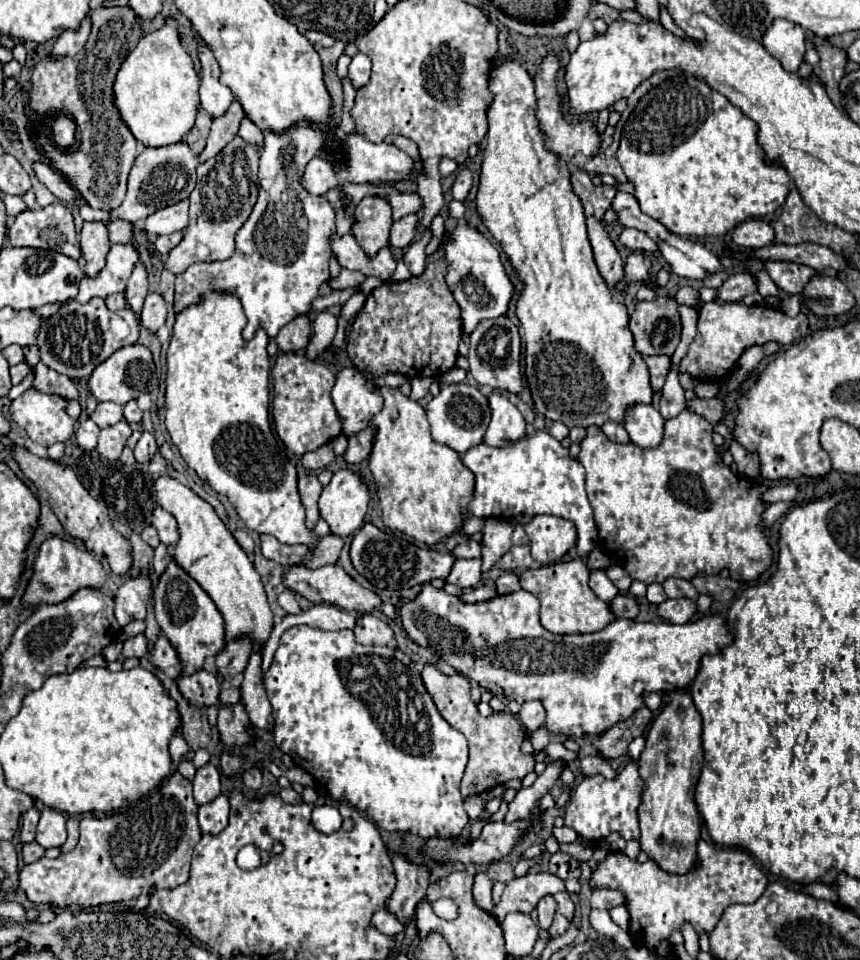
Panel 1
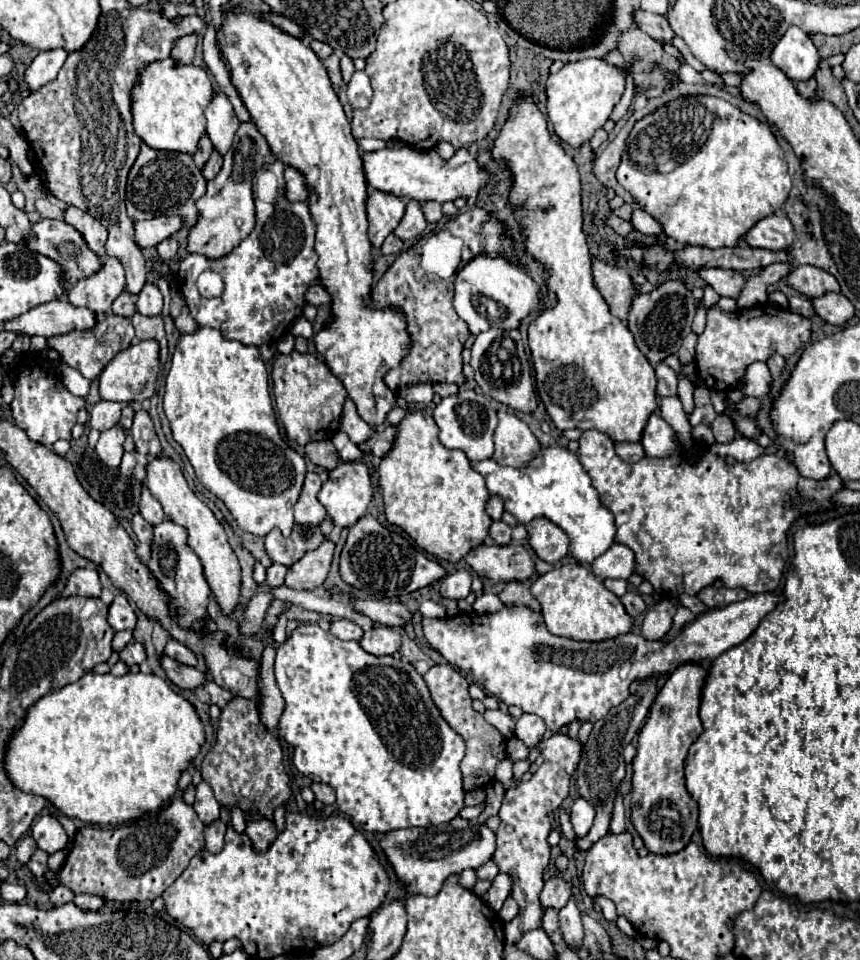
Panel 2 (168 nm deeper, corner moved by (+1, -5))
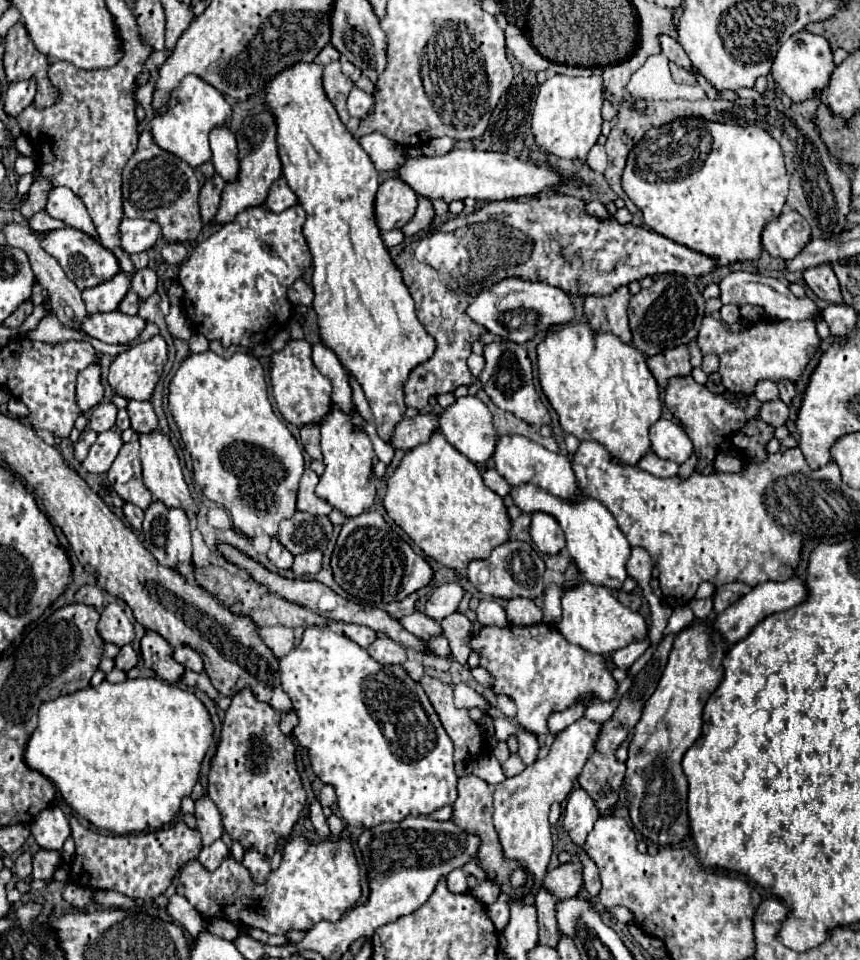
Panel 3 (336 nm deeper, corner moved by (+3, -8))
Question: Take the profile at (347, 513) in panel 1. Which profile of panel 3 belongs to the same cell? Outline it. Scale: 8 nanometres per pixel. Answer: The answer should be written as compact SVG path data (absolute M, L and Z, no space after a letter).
M331 407L327 419L323 419L321 427L321 451L325 473L319 479L317 495L327 501L333 509L341 511L347 519L357 517L373 505L375 485L373 485L373 447L365 433L357 433L351 427L349 415Z

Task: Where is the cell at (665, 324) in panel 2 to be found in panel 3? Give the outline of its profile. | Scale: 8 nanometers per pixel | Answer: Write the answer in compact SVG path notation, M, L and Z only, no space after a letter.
M665 275L665 279L657 279L649 289L641 289L629 301L629 327L633 333L633 347L641 351L645 357L653 357L661 351L687 345L697 337L699 323L703 319L705 301L697 291L695 283L691 283L683 275Z

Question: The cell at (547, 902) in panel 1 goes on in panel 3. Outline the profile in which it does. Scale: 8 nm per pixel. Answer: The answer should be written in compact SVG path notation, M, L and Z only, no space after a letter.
M579 861L559 865L557 869L553 869L545 875L543 885L547 887L549 893L553 893L557 897L557 901L573 899L573 897L577 897L577 893L581 889L581 881L583 881L581 871L583 869L581 869Z

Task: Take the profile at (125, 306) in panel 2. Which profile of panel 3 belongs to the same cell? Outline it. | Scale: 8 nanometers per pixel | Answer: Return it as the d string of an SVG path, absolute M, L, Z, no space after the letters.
M129 289L127 295L123 297L123 301L119 303L117 311L125 313L125 315L137 315L137 309L139 309L139 299L137 299L137 295Z

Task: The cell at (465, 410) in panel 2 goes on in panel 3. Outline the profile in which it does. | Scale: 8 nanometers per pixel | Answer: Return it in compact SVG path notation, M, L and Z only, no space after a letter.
M467 395L457 399L453 405L449 405L441 415L439 415L439 431L445 435L445 439L465 457L469 457L475 465L485 465L495 449L497 443L497 431L493 427L493 417L489 407L477 399L475 395Z

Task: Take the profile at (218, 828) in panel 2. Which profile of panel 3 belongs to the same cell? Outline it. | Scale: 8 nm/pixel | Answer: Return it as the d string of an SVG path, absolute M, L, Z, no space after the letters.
M217 839L217 841L211 843L209 847L203 847L197 859L203 863L203 867L215 869L215 867L219 867L219 863L227 857L227 851L229 851L227 845L225 845L221 839Z

